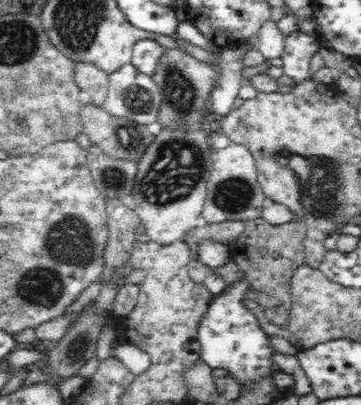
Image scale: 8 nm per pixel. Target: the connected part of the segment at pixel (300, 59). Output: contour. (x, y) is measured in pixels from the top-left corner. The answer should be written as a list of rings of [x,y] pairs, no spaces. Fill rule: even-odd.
[[[303,32],[288,35],[288,49],[282,55],[283,70],[295,84],[310,79],[310,59],[319,49],[317,39]]]

